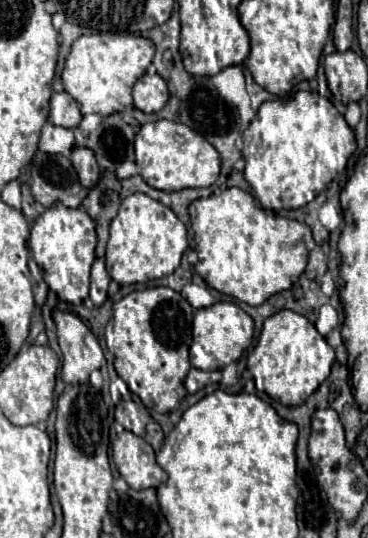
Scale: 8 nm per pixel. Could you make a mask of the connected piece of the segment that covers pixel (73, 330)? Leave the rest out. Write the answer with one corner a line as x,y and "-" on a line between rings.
54,308
56,336
62,350
62,380
66,384
88,382
92,370
106,360
94,332
72,312

